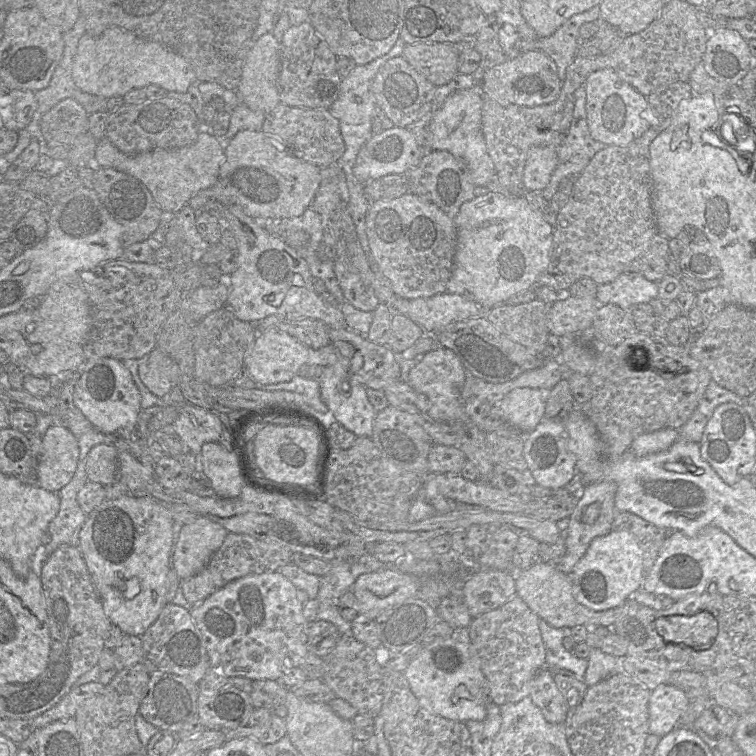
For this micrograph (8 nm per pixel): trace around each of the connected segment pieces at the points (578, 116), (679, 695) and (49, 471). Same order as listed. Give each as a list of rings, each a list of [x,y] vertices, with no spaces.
[[[584,84],[574,92],[573,118],[561,144],[557,147],[558,162],[542,196],[550,200],[565,178],[576,178],[593,156],[606,145],[595,140],[589,131]]]
[[[670,684],[652,690],[648,703],[649,733],[663,737],[671,732],[679,726],[689,703],[685,693]]]
[[[52,425],[42,436],[35,485],[53,493],[64,488],[74,476],[79,444],[66,427]]]

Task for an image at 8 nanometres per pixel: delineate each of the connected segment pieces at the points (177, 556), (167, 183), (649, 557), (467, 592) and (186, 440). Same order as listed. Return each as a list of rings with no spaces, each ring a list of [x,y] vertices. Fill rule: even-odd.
[[[200,516],[190,524],[183,525],[174,554],[174,570],[181,579],[187,579],[200,572],[213,554],[222,546],[228,531],[219,523]]]
[[[203,128],[196,141],[188,146],[175,149],[154,149],[136,155],[124,154],[107,138],[102,138],[98,140],[93,165],[114,168],[140,180],[163,212],[166,215],[175,215],[196,193],[217,182],[219,168],[224,160],[224,146],[218,137]]]
[[[616,511],[613,530],[626,530],[637,538],[643,553],[645,577],[655,563],[669,532],[626,511]]]
[[[478,569],[464,584],[461,595],[472,618],[477,618],[517,595],[515,575],[509,571]]]
[[[185,403],[180,405],[173,427],[184,445],[184,452],[190,451],[196,456],[196,471],[202,472],[202,447],[208,442],[219,443],[224,428],[227,428],[227,413]]]

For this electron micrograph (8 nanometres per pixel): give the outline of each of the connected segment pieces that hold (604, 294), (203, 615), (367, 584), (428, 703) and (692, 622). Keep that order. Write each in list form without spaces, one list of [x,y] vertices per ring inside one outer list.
[[[621,273],[615,280],[597,286],[599,304],[614,304],[625,310],[658,297],[658,282],[647,280],[642,273]]]
[[[279,571],[265,572],[261,574],[249,574],[245,577],[232,581],[215,593],[207,597],[198,605],[192,605],[193,609],[190,611],[191,617],[199,630],[204,644],[209,663],[209,670],[221,672],[226,677],[243,677],[249,680],[279,680],[283,673],[287,670],[301,667],[309,653],[308,650],[308,634],[307,629],[309,622],[303,615],[304,604],[297,598],[298,588]]]
[[[388,566],[376,572],[362,574],[354,583],[351,591],[358,602],[359,615],[375,620],[382,612],[400,605],[410,598],[417,598],[419,581],[413,575]]]
[[[468,628],[454,629],[452,637],[423,646],[403,673],[412,693],[426,710],[463,723],[482,721],[486,717],[490,700],[488,684],[480,668],[480,659],[469,642]]]
[[[707,612],[660,617],[655,621],[655,627],[666,643],[695,651],[708,650],[718,634],[717,620]]]

